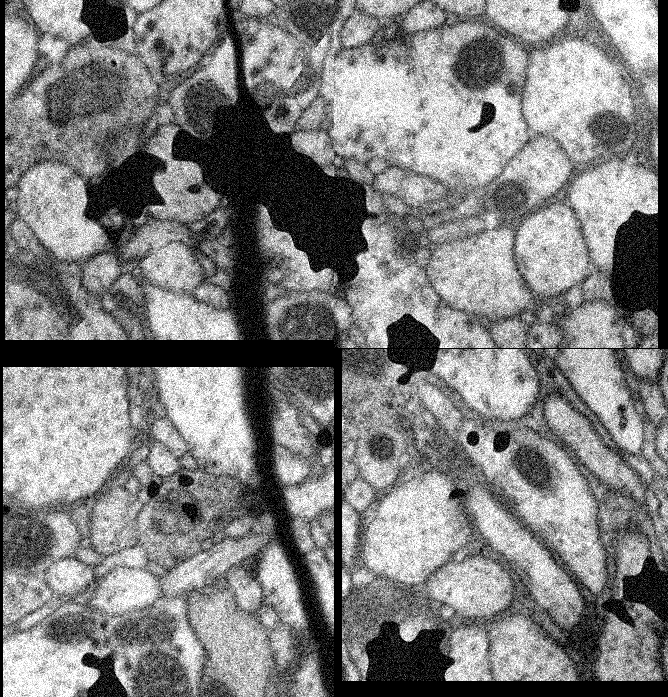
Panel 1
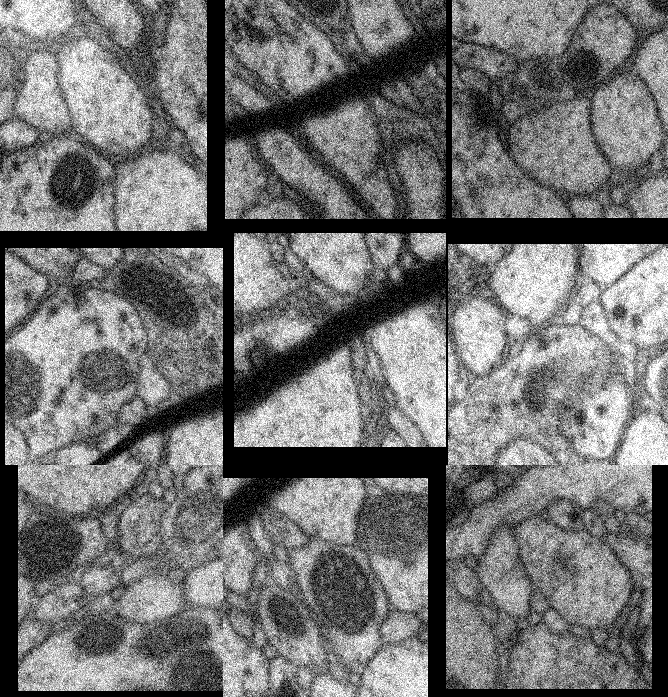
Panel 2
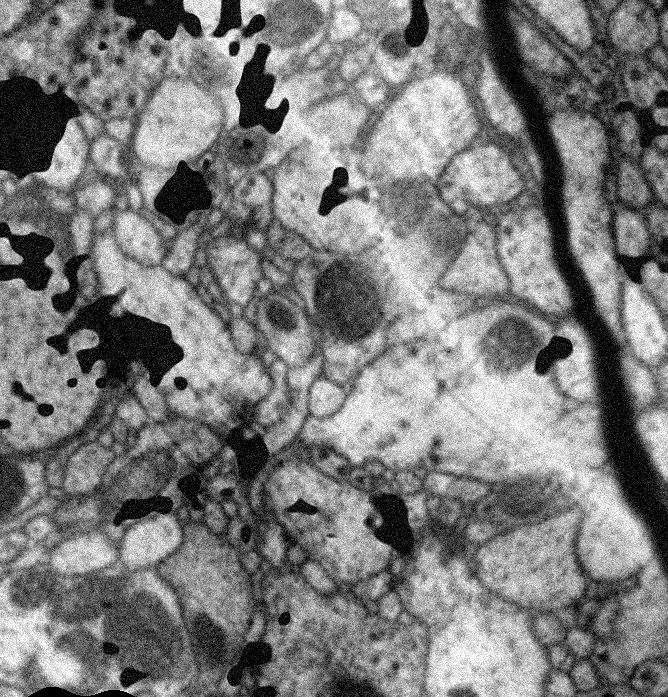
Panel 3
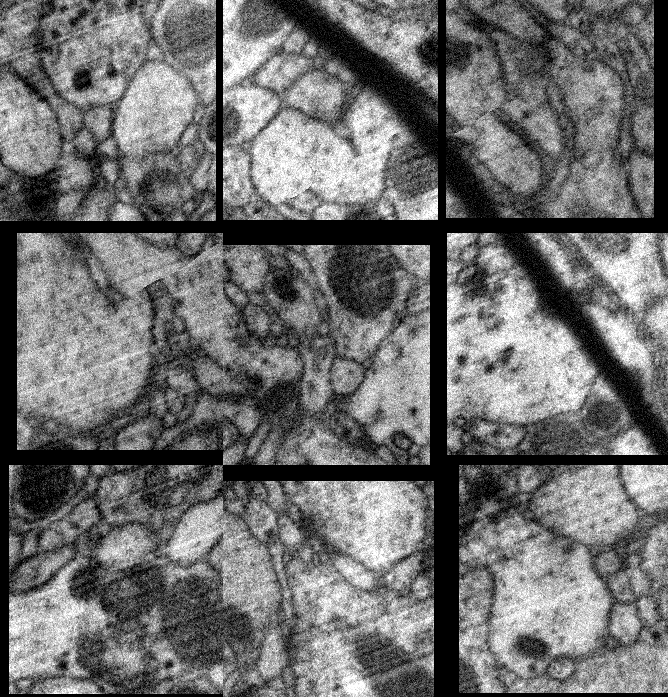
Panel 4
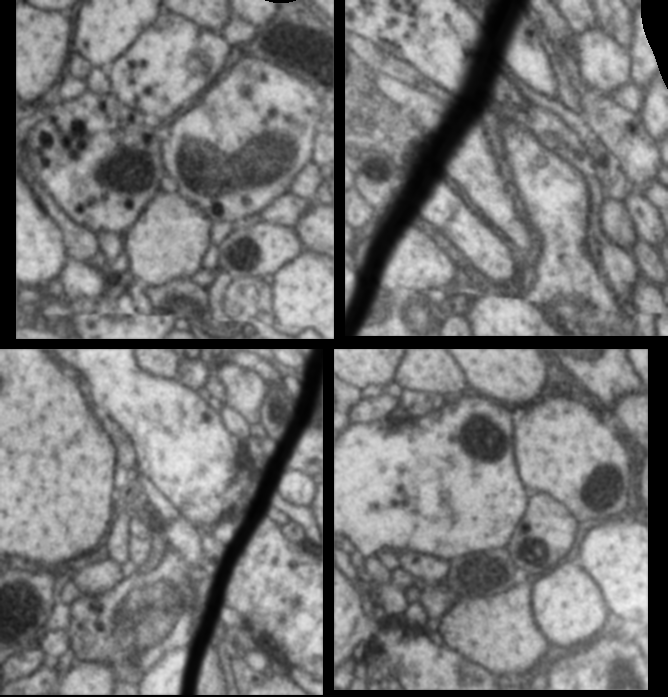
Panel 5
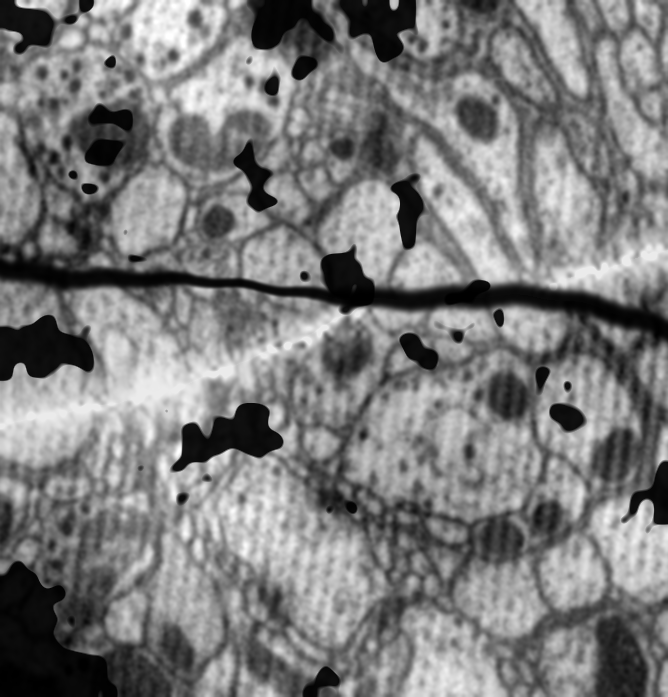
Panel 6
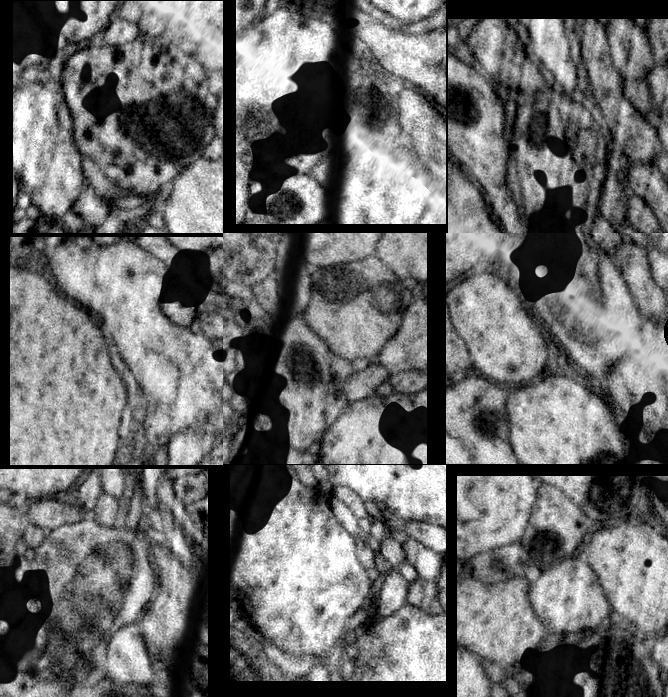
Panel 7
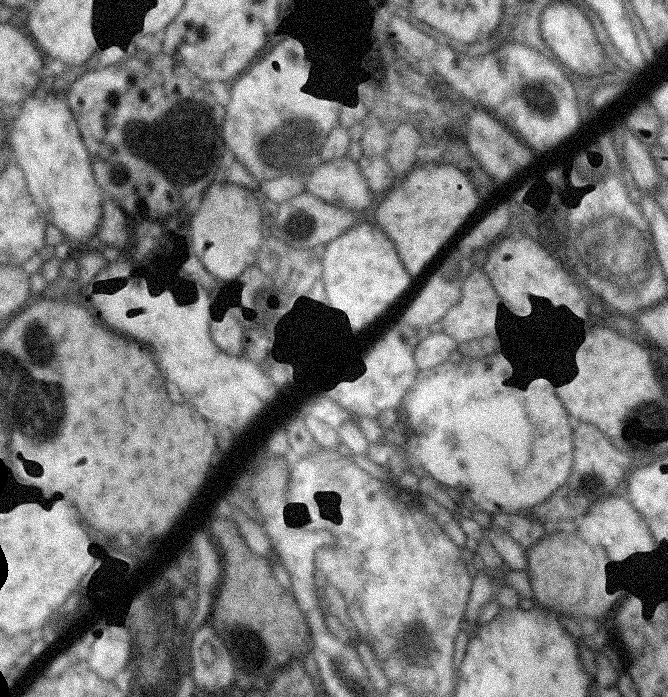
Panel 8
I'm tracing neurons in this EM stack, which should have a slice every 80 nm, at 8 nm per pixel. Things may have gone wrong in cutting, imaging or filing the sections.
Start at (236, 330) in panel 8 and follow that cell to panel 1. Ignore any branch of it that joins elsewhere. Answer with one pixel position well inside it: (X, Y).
(167, 263)

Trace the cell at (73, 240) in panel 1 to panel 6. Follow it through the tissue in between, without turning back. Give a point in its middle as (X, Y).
(4, 187)

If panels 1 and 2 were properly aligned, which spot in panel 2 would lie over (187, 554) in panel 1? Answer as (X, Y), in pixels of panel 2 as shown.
(220, 553)

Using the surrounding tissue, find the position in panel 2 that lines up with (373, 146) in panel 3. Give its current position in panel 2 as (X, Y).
(165, 458)

